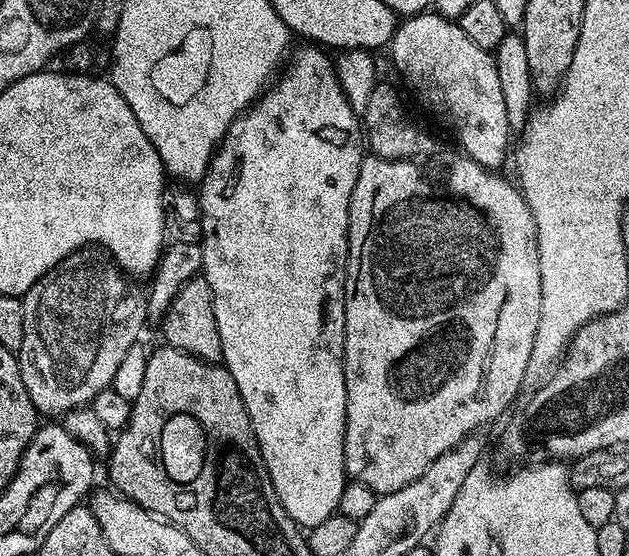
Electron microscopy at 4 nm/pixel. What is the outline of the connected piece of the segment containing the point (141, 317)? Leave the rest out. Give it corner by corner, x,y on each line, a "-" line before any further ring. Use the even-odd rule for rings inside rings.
82,249
71,253
26,291
23,305
23,345
16,352
17,364
27,385
27,397
42,415
64,417
68,411
90,406
101,390
114,386
113,378
137,343
147,320
147,299
129,283
104,250

